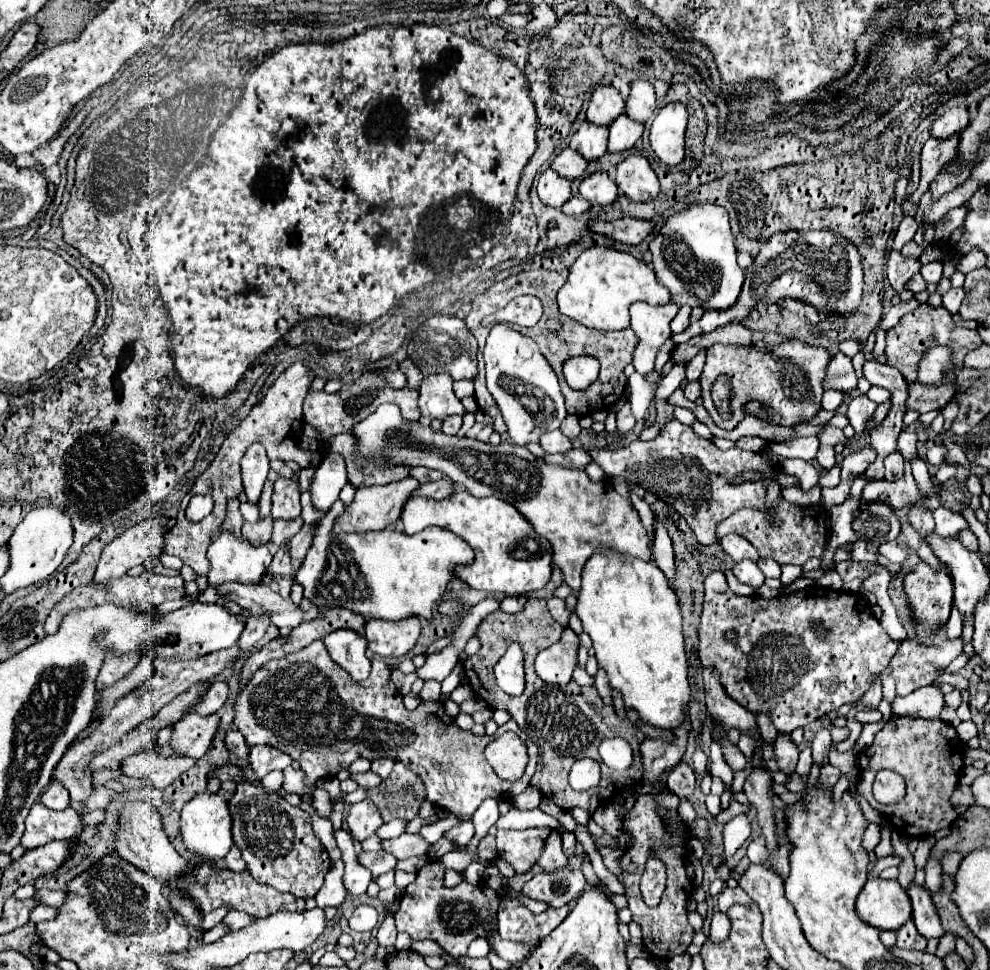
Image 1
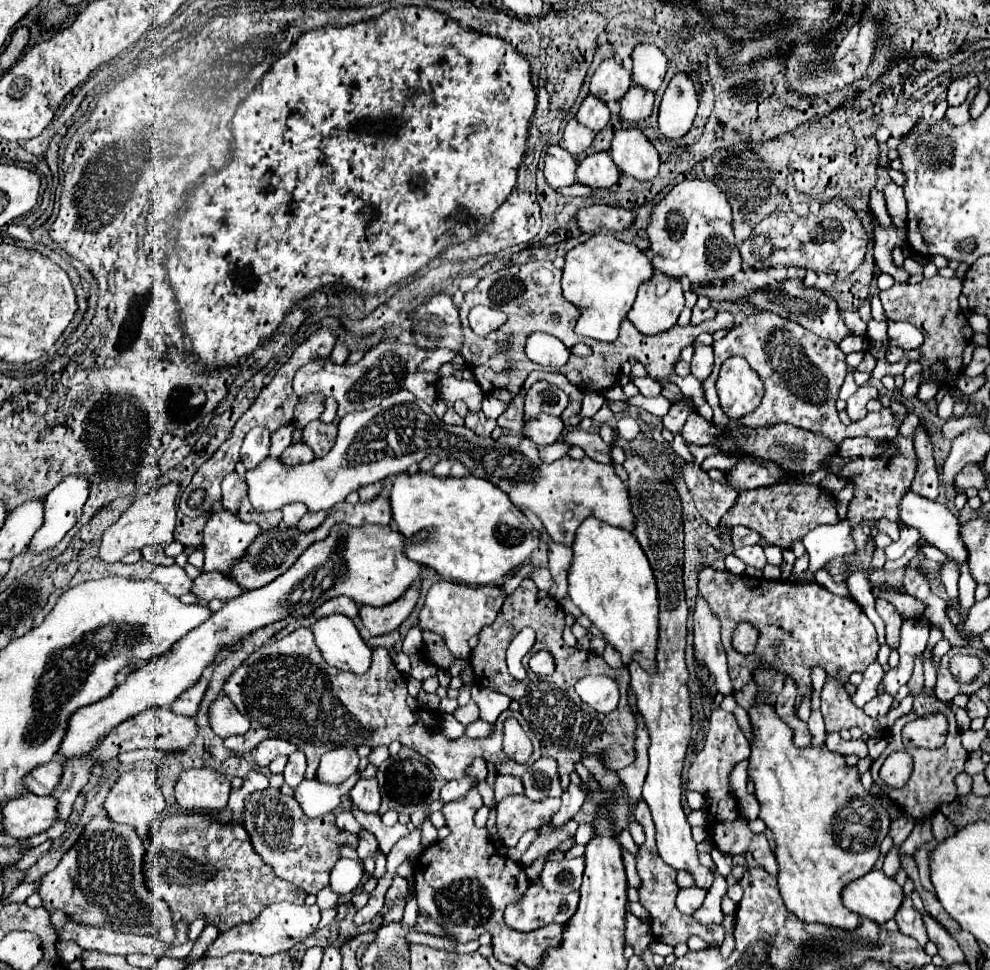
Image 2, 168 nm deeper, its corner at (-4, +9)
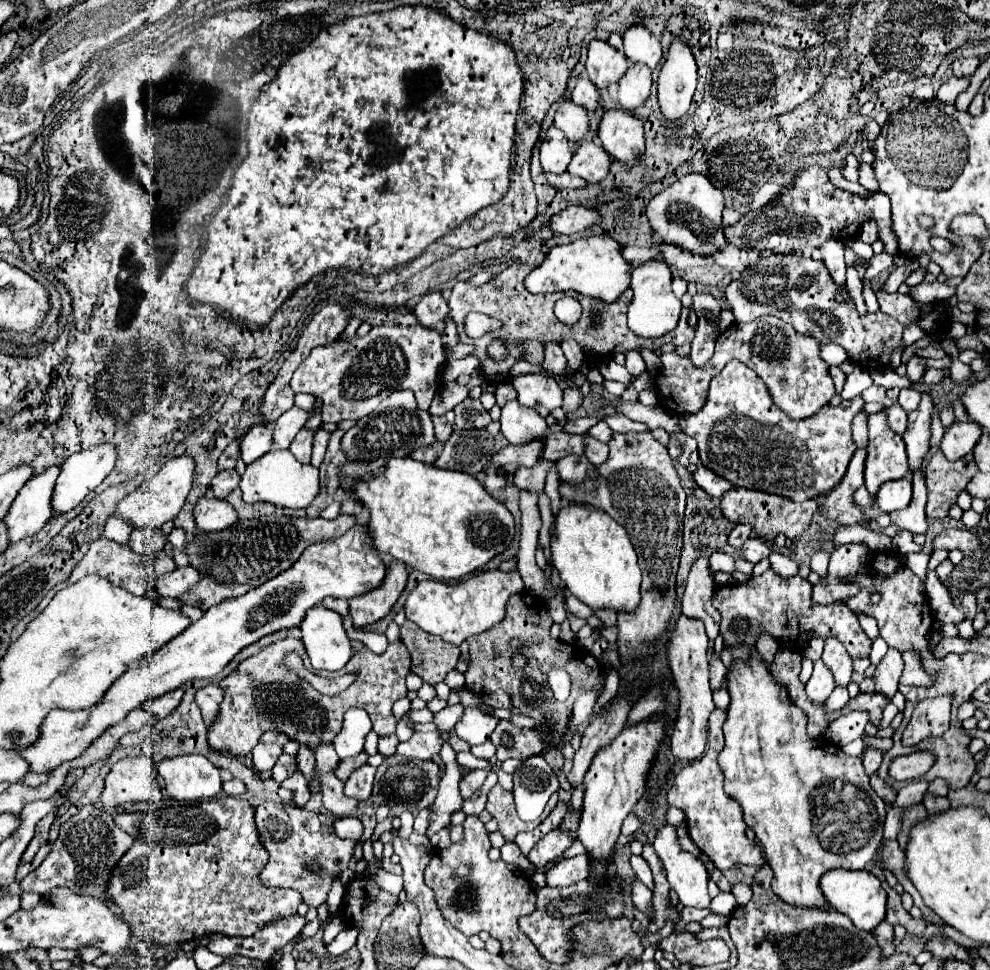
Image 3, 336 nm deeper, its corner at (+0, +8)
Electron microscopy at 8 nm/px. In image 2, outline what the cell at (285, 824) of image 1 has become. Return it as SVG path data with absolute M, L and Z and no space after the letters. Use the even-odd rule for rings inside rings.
M274 787L254 791L246 799L244 829L250 835L254 851L264 859L266 865L274 869L276 877L294 883L306 893L318 893L328 885L330 871L340 859L338 843L348 843L352 847L358 845L356 835L336 827L334 813L316 819L306 817L294 797L288 797Z

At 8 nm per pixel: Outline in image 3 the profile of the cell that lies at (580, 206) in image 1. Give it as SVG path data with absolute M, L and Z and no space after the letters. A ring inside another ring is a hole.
M564 172L564 174L546 174L546 178L556 188L584 188L586 186L586 182L582 178L572 176L568 172Z

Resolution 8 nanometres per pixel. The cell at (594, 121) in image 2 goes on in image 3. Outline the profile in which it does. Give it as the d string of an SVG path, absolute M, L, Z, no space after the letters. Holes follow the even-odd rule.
M580 74L576 80L576 86L572 90L572 100L584 108L588 108L588 112L594 112L598 106L598 90L596 86L590 82L590 78L586 74Z

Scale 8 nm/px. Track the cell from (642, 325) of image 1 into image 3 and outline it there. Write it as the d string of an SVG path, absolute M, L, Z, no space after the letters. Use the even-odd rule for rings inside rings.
M652 260L632 270L630 288L634 290L634 298L632 304L628 306L628 326L632 332L643 338L658 338L676 328L682 304L674 296L670 282L672 282L670 268L662 260Z

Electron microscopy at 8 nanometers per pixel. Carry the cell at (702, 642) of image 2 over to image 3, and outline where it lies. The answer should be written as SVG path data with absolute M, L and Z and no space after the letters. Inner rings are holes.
M700 556L694 560L686 580L682 612L686 616L700 618L706 624L710 642L714 642L714 638L718 636L720 624L720 612L712 606L712 594L714 594L714 576L708 564L708 556Z

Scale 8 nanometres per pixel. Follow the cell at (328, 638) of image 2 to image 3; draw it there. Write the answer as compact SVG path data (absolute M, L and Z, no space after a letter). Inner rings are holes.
M314 606L306 612L300 632L314 670L334 672L344 668L350 660L352 648L340 614L324 606Z

